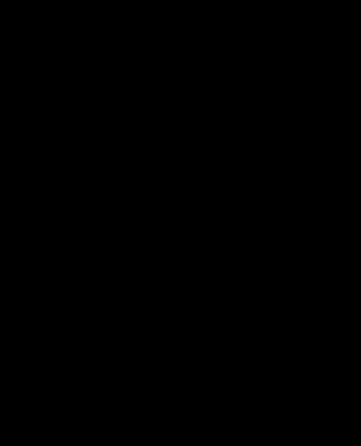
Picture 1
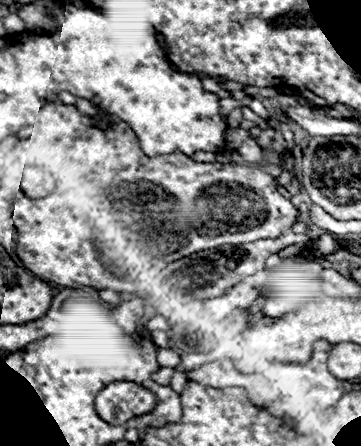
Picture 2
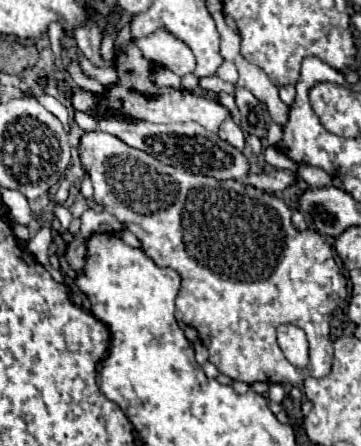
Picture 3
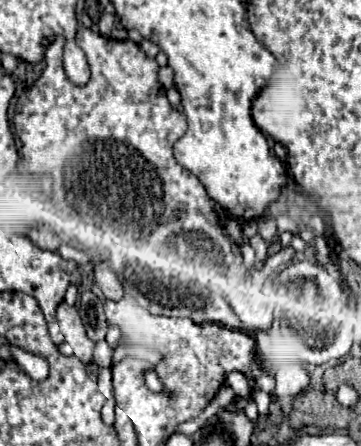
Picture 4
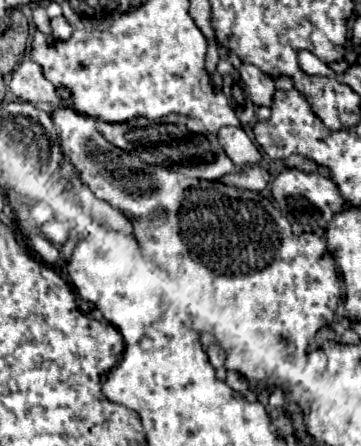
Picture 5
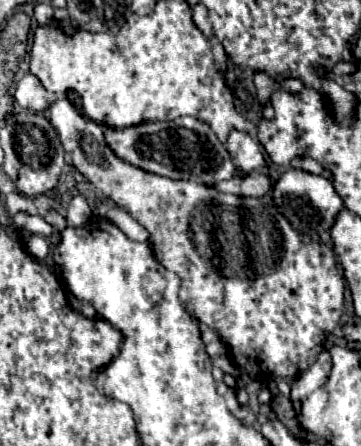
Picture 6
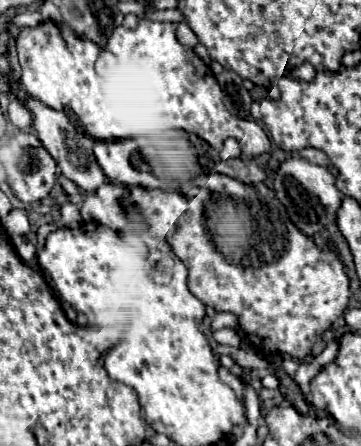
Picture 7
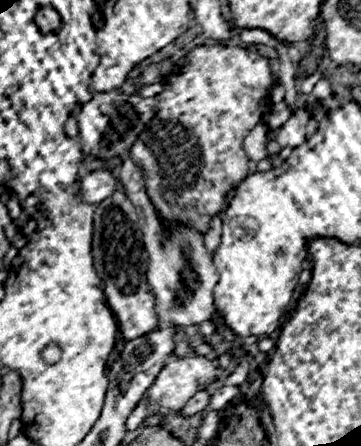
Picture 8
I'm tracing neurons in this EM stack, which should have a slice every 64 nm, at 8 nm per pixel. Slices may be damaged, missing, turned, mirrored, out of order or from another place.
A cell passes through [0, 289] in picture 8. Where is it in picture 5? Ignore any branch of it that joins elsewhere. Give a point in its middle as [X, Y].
[200, 11]

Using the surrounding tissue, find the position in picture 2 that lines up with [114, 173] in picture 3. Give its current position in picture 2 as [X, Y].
[259, 204]

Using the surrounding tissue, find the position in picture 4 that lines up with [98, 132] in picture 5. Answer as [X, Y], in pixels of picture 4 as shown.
[239, 311]

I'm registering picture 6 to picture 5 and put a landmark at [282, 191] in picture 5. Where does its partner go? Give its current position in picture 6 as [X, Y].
[289, 196]

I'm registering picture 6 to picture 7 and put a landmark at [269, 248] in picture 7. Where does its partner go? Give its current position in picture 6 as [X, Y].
[262, 258]

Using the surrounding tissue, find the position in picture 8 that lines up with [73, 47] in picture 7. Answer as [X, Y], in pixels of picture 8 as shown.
[44, 395]

